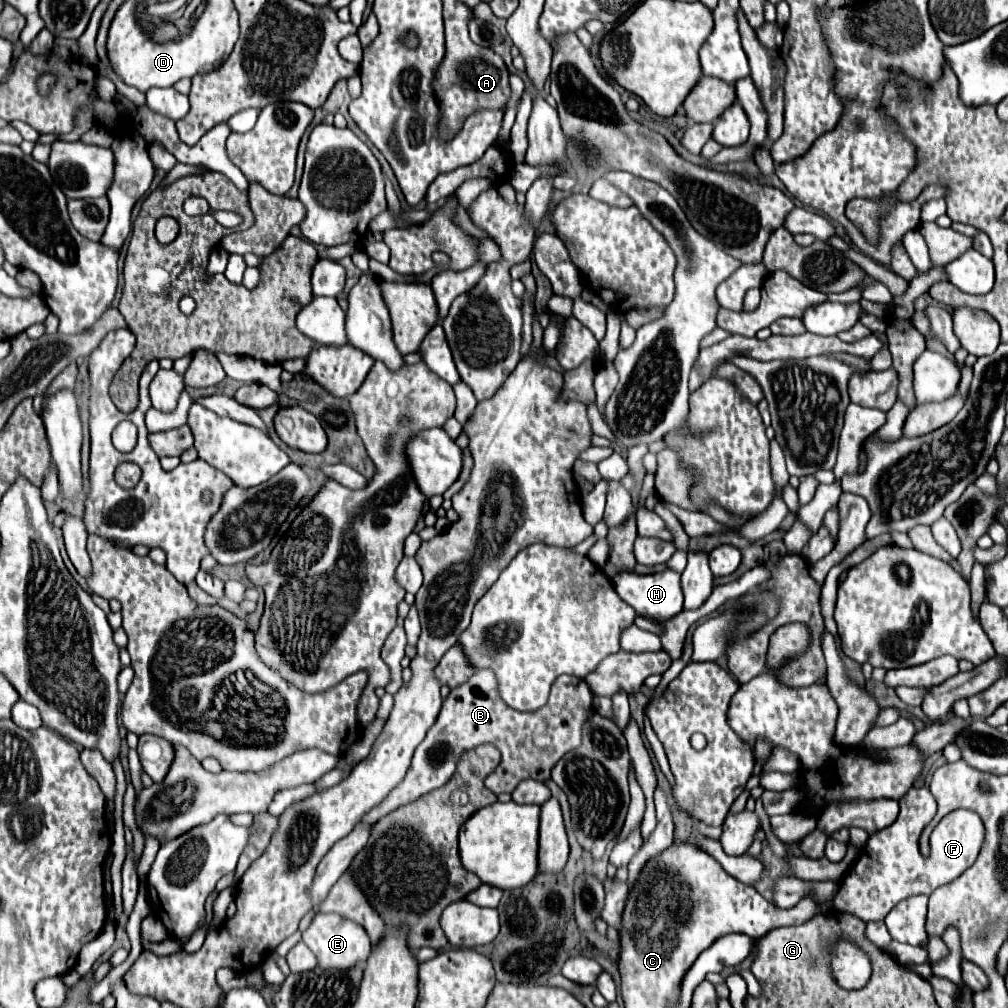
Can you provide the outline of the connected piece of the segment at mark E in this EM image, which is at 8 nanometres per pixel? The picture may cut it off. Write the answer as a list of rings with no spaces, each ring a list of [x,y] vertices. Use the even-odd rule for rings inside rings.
[[[317,914],[311,926],[303,932],[303,942],[313,950],[321,968],[351,968],[353,964],[363,964],[371,954],[365,928],[337,914]]]

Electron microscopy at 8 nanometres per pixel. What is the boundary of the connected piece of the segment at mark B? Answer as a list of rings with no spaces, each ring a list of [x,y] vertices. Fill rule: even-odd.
[[[481,670],[475,672],[465,684],[451,690],[445,698],[439,718],[433,728],[427,732],[425,740],[417,746],[413,754],[411,768],[403,782],[399,782],[383,802],[371,808],[363,818],[361,826],[371,826],[379,818],[397,810],[403,804],[409,804],[423,794],[443,786],[455,772],[455,764],[463,750],[475,748],[479,744],[491,742],[501,752],[501,764],[485,778],[485,786],[495,792],[511,792],[521,780],[533,778],[545,782],[551,776],[551,768],[559,762],[563,754],[577,748],[581,744],[581,724],[589,712],[593,712],[593,694],[585,680],[577,682],[577,676],[559,676],[549,692],[549,702],[535,712],[519,712],[509,708],[497,692],[497,680],[493,680],[493,672]]]

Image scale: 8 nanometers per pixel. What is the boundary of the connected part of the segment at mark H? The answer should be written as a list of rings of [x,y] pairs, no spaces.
[[[665,568],[657,574],[635,574],[623,572],[613,578],[613,588],[623,602],[631,604],[639,616],[651,616],[655,620],[669,620],[671,616],[683,610],[683,592],[681,592],[681,574]]]

